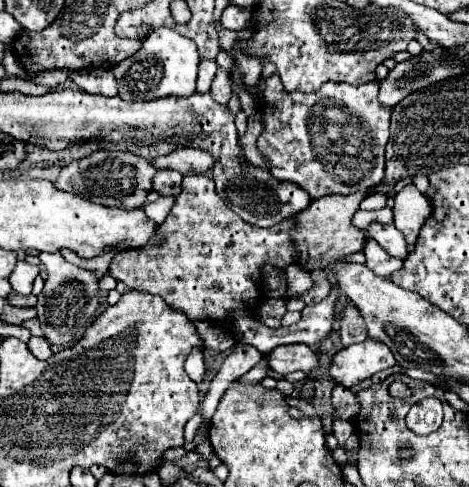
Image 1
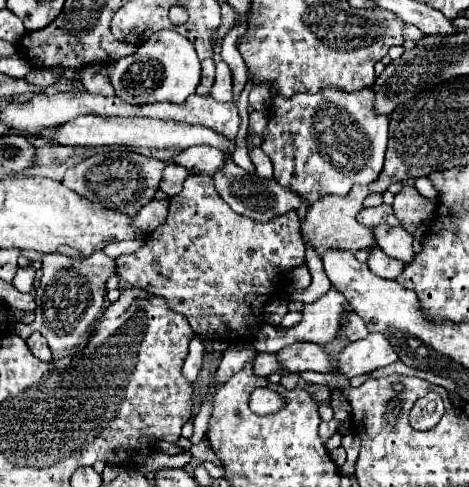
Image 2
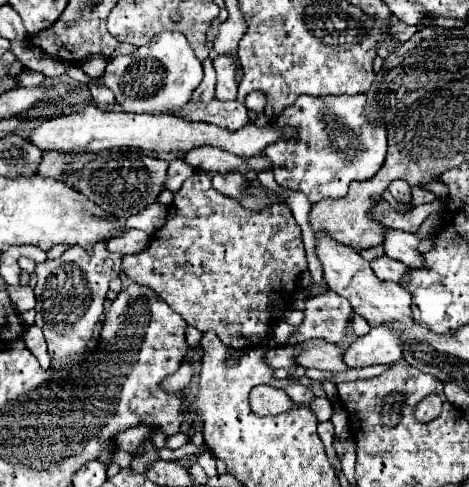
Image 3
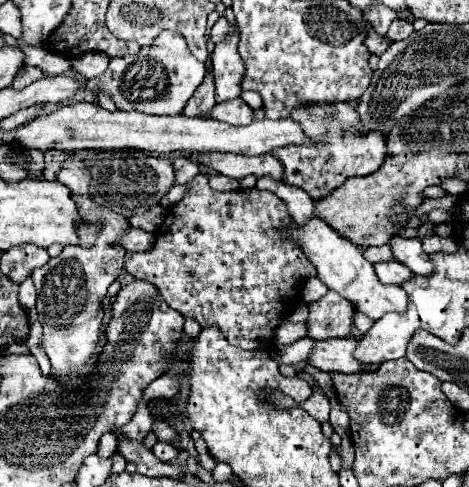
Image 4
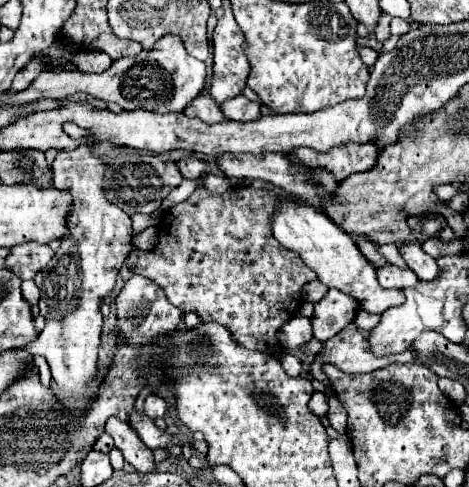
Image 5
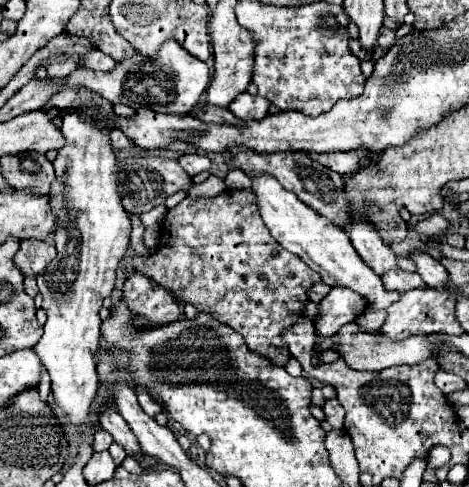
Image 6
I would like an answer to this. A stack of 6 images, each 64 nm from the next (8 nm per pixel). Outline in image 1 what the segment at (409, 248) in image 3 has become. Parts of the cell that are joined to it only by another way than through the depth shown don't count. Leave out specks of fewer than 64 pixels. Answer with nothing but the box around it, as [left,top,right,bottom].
[368,224,408,260]

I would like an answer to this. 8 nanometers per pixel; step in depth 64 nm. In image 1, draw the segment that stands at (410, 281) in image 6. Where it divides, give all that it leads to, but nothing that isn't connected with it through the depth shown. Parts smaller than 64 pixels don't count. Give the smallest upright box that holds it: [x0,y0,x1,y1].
[364,238,402,278]

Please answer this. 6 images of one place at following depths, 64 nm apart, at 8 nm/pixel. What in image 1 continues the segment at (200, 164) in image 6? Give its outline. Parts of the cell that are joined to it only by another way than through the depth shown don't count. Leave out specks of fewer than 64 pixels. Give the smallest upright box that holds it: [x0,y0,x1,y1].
[154,170,182,196]

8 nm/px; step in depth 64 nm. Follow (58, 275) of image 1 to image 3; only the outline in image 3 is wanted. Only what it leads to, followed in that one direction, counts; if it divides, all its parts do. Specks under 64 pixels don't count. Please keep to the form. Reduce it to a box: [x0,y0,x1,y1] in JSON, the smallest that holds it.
[36,240,122,368]

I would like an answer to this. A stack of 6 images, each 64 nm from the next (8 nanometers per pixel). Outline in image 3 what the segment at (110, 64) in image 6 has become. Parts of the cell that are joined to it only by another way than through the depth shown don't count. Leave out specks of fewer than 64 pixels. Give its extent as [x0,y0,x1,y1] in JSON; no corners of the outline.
[78,56,108,78]

